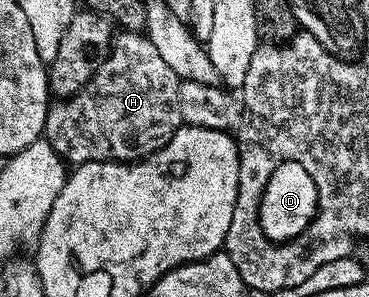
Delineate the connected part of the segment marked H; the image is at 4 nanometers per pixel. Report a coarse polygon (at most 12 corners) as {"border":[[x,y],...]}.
{"border":[[147,35],[48,105],[69,165],[155,157],[181,127],[180,77]]}

